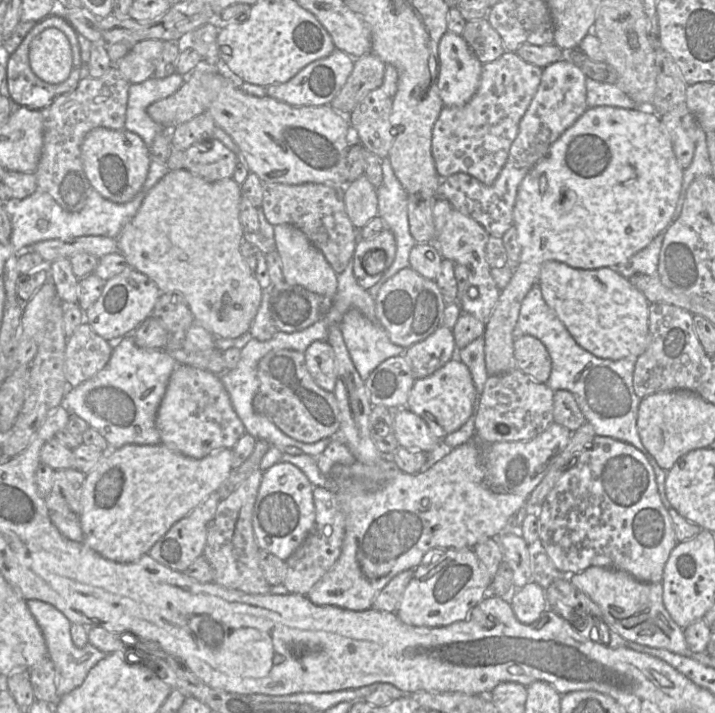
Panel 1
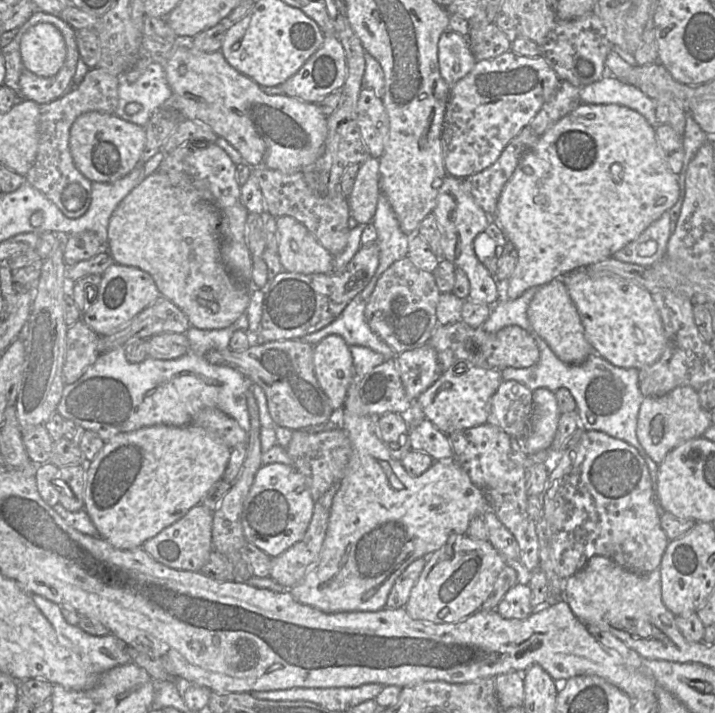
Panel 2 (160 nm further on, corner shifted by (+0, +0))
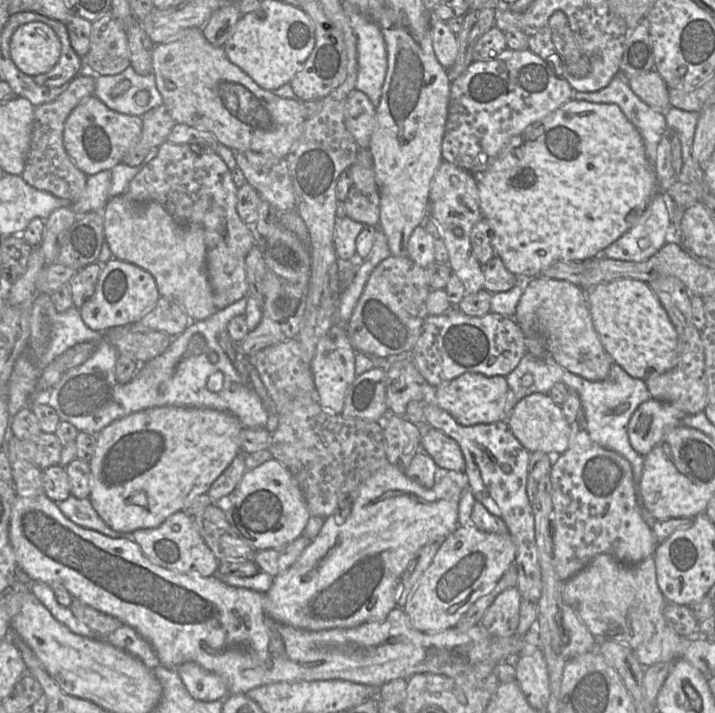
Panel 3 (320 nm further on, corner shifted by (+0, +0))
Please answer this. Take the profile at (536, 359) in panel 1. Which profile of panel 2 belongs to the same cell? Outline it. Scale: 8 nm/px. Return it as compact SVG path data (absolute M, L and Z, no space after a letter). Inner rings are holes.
M462 320L446 325L438 324L428 344L435 349L443 372L459 362L499 371L508 367L529 368L540 358L540 351L534 338L517 325L506 326L496 333L488 333L482 327L472 328Z

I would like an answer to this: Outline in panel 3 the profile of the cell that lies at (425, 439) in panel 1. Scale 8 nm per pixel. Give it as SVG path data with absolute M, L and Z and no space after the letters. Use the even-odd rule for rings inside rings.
M430 428L421 437L421 449L433 459L440 473L465 471L465 459L459 445L443 432Z

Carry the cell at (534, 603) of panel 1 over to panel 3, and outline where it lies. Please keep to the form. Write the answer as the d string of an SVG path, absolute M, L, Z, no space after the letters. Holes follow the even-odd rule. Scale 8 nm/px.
M517 586L504 590L488 607L479 624L495 637L516 634L521 601Z

